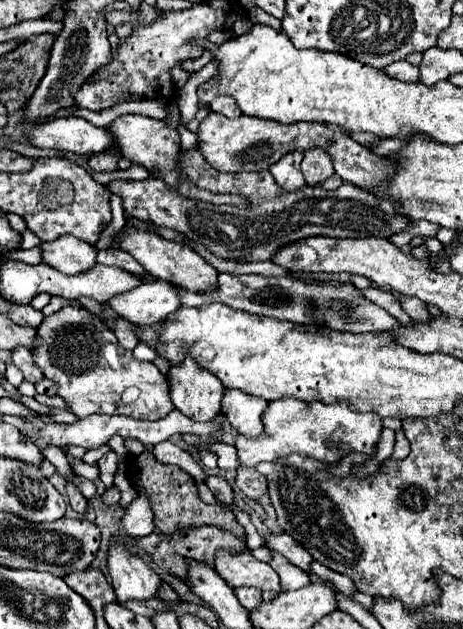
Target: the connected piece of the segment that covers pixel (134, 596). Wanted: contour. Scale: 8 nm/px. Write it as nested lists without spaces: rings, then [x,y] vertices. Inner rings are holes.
[[[114,542],[110,544],[108,570],[112,576],[116,600],[122,606],[130,600],[152,600],[162,588],[162,580],[152,568]]]

